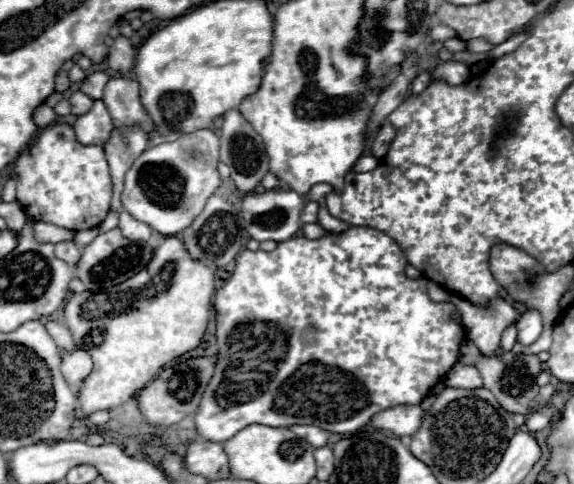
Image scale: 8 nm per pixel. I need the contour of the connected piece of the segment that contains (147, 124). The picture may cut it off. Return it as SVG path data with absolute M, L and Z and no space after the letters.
M112 77L104 87L104 97L110 117L116 127L140 125L144 131L154 131L154 123L144 111L138 95L138 83L132 77Z

